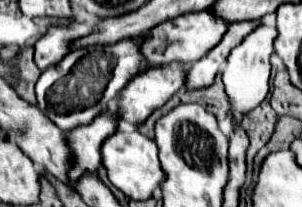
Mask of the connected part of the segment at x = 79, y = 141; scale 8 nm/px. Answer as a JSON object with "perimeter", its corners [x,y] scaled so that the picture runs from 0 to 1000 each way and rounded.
{"perimeter":[[[341,541],[301,599],[248,618],[222,647],[248,744],[248,802],[228,821],[228,860],[255,870],[275,831],[315,831],[334,802],[334,705],[381,647],[387,580],[368,541]]]}

